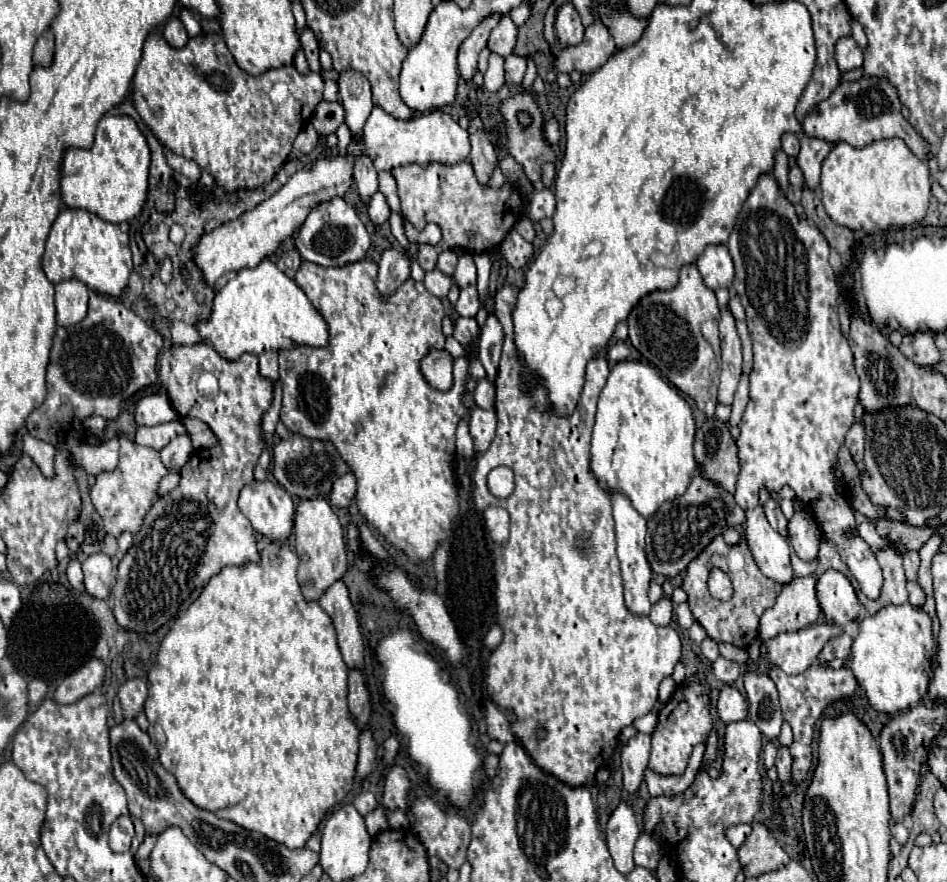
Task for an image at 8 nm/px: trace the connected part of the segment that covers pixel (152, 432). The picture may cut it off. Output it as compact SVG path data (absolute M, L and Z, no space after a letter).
M170 421L170 423L162 423L154 427L138 427L136 443L160 451L178 435L186 435L186 427L180 421Z

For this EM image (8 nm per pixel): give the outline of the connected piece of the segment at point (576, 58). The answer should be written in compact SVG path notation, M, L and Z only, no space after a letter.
M600 17L586 27L584 41L576 47L564 47L558 53L556 69L560 73L592 73L600 69L616 53L616 43Z

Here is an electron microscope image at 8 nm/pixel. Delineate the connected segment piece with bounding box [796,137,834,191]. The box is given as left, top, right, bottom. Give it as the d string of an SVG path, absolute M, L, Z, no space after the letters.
M802 137L800 145L802 147L800 147L800 153L796 157L796 163L804 175L804 185L810 191L816 191L816 187L820 185L822 161L834 145L822 141L822 139L814 139L814 137Z

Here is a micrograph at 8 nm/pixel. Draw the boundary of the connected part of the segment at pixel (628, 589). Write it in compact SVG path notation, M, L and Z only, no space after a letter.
M610 491L610 501L614 509L614 521L616 521L616 541L618 541L618 559L622 567L622 579L624 579L624 597L626 607L636 615L648 615L650 613L650 601L648 601L648 587L650 579L654 577L652 569L648 567L648 559L644 555L644 543L646 543L646 519L632 507L630 499L620 491Z

